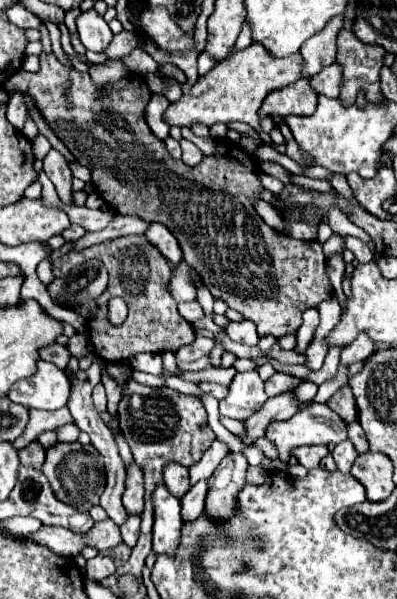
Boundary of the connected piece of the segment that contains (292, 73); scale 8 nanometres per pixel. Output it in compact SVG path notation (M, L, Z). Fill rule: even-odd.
M253 42L243 50L235 50L225 60L221 60L213 70L201 76L189 94L183 94L181 100L173 102L167 108L165 120L175 126L191 126L193 122L213 126L217 122L229 124L239 120L239 122L251 124L265 138L267 134L259 126L261 102L271 90L297 82L303 76L303 68L305 68L303 62L305 60L299 52L287 58L275 58L269 50L265 50L265 46L261 46L259 42Z

